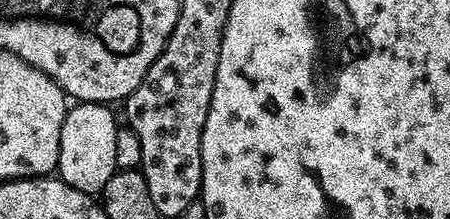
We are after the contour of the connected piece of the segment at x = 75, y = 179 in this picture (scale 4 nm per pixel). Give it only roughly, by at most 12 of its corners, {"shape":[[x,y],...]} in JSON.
{"shape":[[99,102],[64,117],[58,177],[99,195],[118,123]]}

